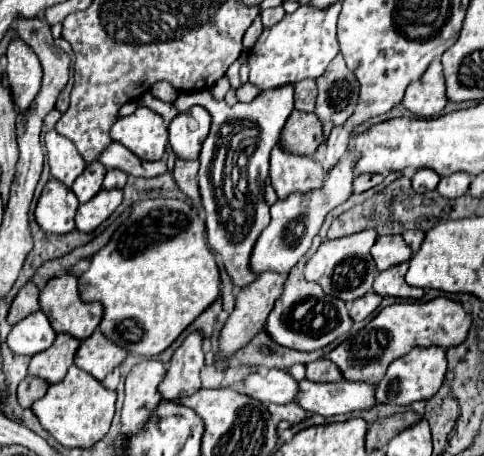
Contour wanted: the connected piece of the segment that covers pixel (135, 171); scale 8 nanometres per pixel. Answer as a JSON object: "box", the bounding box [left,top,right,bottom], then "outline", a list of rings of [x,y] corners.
{"box":[98,141,166,177],"outline":[[[112,141],[100,155],[98,161],[106,167],[106,169],[122,169],[128,175],[134,177],[156,177],[160,173],[166,171],[166,161],[142,161],[138,159],[132,151],[128,151],[124,145]]]}

